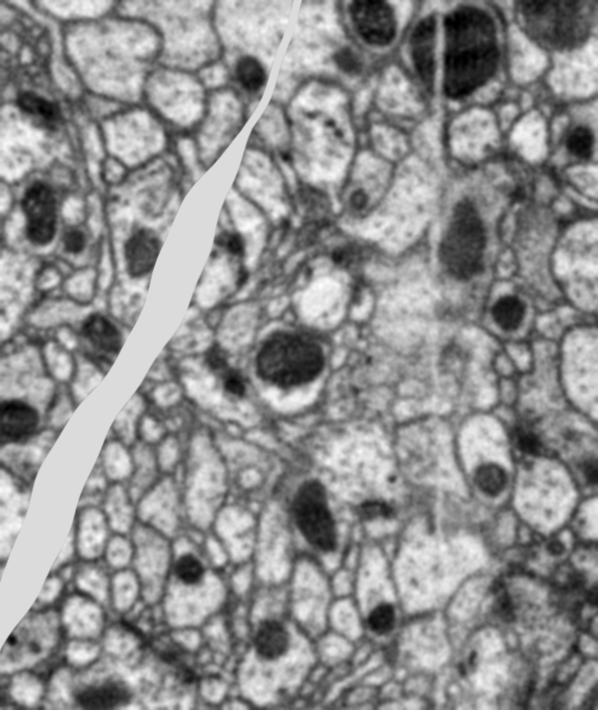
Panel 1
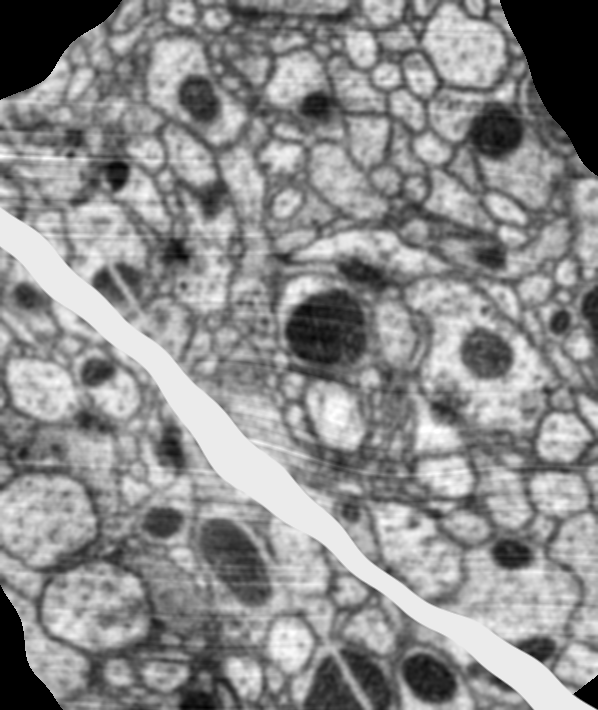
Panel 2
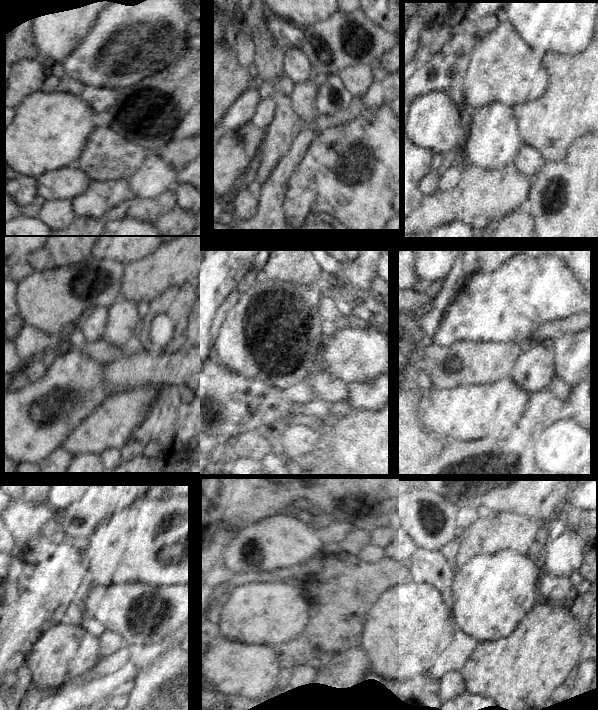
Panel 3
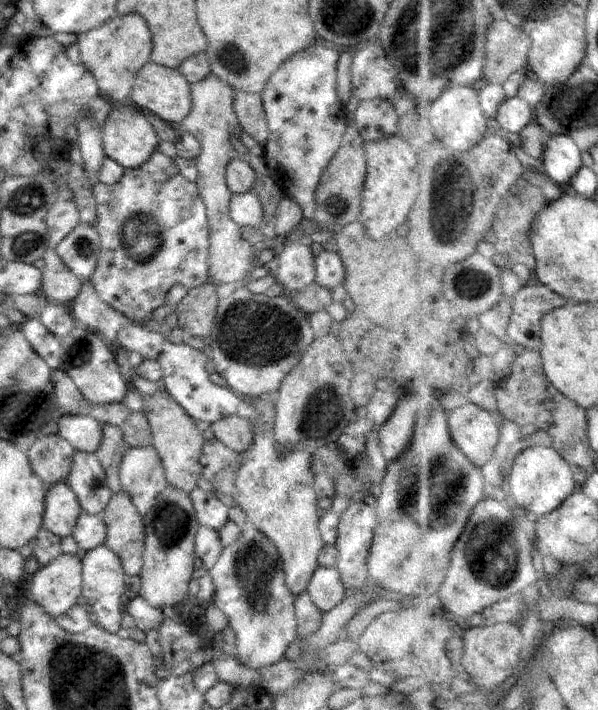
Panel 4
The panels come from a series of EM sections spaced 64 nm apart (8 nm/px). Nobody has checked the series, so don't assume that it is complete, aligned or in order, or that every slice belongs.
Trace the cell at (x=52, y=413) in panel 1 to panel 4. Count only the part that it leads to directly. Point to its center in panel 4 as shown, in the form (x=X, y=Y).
(x=70, y=400)

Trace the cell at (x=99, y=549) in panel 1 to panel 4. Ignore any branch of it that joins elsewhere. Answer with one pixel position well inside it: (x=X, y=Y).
(x=62, y=512)

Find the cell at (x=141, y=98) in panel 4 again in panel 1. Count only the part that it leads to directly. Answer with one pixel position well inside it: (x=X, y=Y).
(x=178, y=97)

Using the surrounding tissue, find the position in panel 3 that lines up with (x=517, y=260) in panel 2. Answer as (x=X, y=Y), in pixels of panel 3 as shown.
(x=281, y=118)

